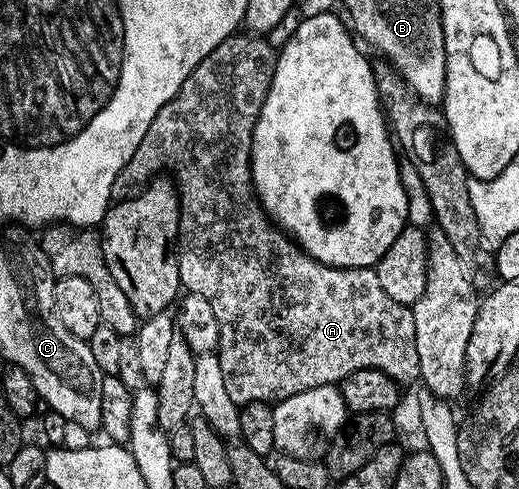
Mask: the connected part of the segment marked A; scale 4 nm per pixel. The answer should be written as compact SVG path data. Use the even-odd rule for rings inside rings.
M237 33L226 37L226 41L222 41L222 45L214 48L192 70L190 77L186 77L182 89L178 89L176 96L170 101L166 101L166 105L162 105L162 109L158 109L158 117L154 117L154 121L150 121L150 129L146 129L146 137L142 137L138 149L134 149L134 157L130 157L130 161L126 161L122 173L118 173L118 177L114 181L113 196L128 197L139 192L149 180L163 172L160 170L164 166L176 171L174 179L178 184L180 197L180 238L178 240L180 281L187 292L194 292L210 302L210 309L213 310L219 327L219 345L216 354L219 357L222 373L226 377L226 393L230 393L230 397L236 404L277 403L306 388L318 388L324 384L339 384L351 371L362 368L376 368L379 371L385 371L391 379L401 385L417 382L420 379L420 366L418 365L418 345L414 333L414 317L411 306L386 297L386 289L382 289L382 285L378 285L378 277L373 268L327 267L326 264L319 263L314 256L306 254L291 235L277 227L269 219L267 211L260 206L260 201L256 197L256 186L252 183L252 138L254 137L254 127L262 113L262 105L266 101L266 93L270 89L270 81L274 77L278 54L277 48L275 46L272 48L264 39L267 38L256 33Z

